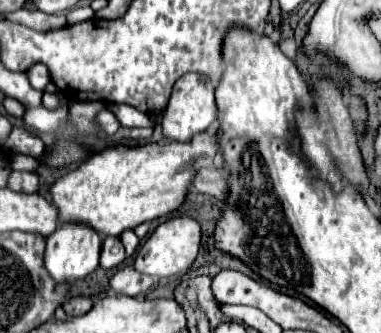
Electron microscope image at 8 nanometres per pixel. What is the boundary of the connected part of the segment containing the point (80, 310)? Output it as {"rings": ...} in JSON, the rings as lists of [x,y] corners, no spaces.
{"rings":[[[75,296],[75,298],[69,298],[65,304],[63,304],[63,310],[67,316],[81,316],[85,314],[89,308],[93,306],[93,300],[87,298],[87,296]]]}

